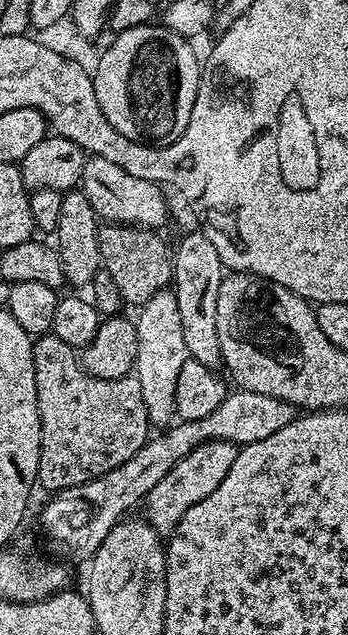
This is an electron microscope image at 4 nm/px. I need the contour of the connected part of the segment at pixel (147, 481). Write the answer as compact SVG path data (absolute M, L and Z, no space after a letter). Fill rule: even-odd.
M237 388L224 397L210 415L202 415L202 419L172 423L157 435L149 436L148 442L142 446L122 467L114 471L106 471L106 475L98 475L98 479L90 479L90 483L61 489L44 505L40 513L40 529L48 536L52 545L61 545L59 556L69 562L87 562L102 547L102 539L110 535L110 531L125 516L127 509L141 504L144 496L194 447L207 441L228 441L231 445L243 447L250 443L258 443L262 439L270 439L270 435L282 431L286 423L290 423L298 415L295 405L282 399L274 399L274 395L258 395L258 391L246 391Z

